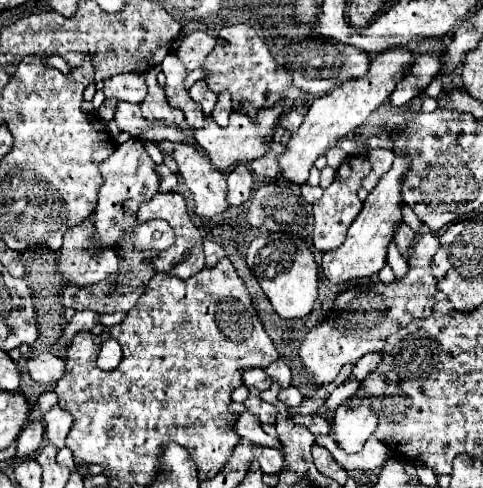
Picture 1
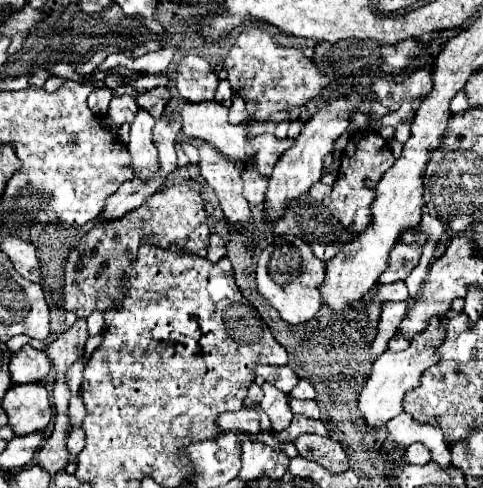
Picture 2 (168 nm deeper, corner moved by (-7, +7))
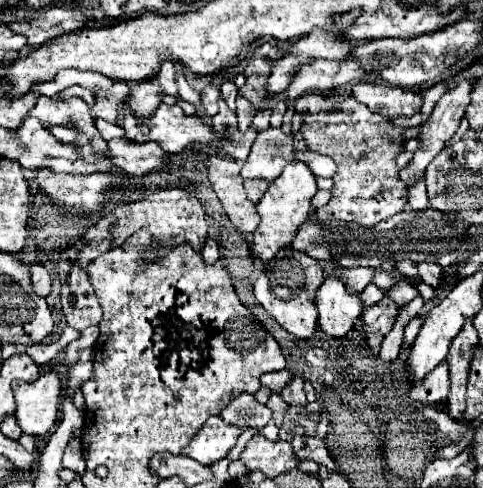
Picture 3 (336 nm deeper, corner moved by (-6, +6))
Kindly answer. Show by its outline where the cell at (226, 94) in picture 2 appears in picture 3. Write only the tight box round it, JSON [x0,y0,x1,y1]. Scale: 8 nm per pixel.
[221,80,237,110]

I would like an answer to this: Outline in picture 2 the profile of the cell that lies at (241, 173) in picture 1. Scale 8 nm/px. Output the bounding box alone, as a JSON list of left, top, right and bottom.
[242,167,266,205]

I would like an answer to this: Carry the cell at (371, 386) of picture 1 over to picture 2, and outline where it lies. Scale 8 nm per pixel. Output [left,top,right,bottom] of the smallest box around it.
[358,317,444,429]

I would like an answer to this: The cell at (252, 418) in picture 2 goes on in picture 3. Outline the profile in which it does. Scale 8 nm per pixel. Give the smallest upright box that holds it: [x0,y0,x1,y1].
[181,416,243,464]

